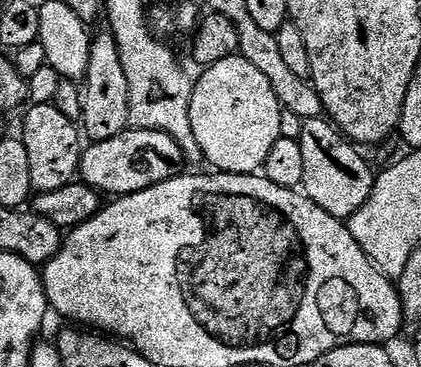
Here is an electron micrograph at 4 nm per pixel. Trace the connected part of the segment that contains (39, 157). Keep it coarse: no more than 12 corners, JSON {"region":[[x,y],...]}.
{"region":[[52,102],[30,105],[19,139],[33,190],[81,169],[83,134]]}

